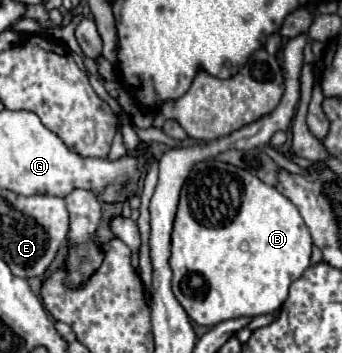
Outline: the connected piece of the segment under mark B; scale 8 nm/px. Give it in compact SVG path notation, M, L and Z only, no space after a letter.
M212 160L198 180L182 186L180 204L172 230L170 268L174 272L172 292L190 320L200 326L216 326L230 318L260 316L278 310L288 298L288 288L310 266L312 238L296 206L274 186L266 186L250 172Z

